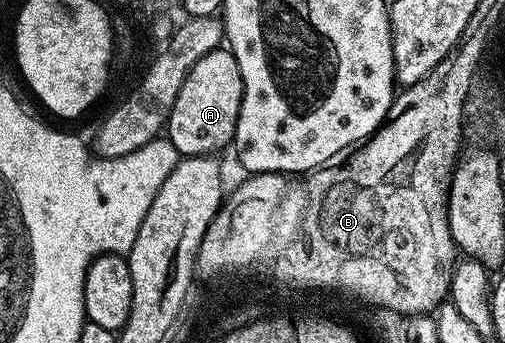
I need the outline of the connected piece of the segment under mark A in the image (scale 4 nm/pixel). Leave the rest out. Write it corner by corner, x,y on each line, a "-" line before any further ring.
221,47
202,55
202,59
190,67
182,83
182,91
178,91
178,99
174,99
174,107
168,116
166,139
174,143
181,158
219,154
219,149
233,144
243,94
242,71
238,71
231,49

